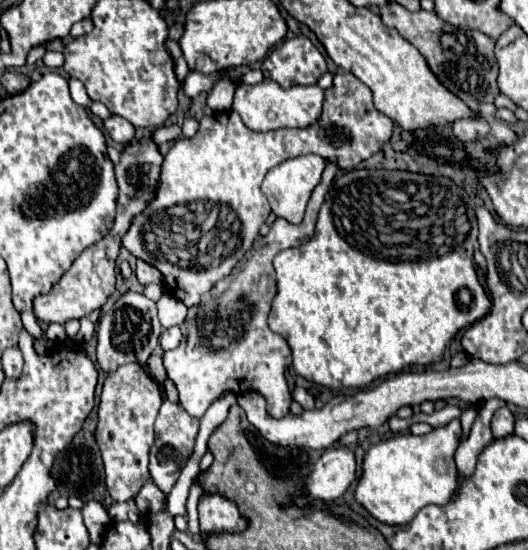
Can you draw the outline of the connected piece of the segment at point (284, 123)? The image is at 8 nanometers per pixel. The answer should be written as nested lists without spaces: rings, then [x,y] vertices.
[[[264,79],[258,85],[240,85],[234,95],[232,109],[242,117],[242,121],[252,131],[274,131],[282,127],[308,127],[312,125],[322,111],[324,91],[318,85],[292,85],[288,89],[280,87],[272,79]]]

